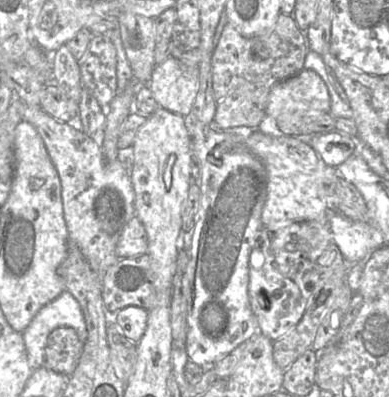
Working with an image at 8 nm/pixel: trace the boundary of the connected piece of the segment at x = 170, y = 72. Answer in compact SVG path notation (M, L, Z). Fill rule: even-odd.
M169 56L161 64L155 65L148 87L159 107L185 117L193 108L199 88L198 76L198 66L188 66L178 59Z

